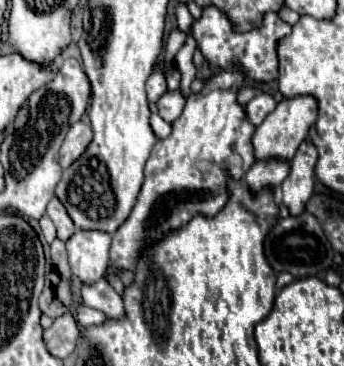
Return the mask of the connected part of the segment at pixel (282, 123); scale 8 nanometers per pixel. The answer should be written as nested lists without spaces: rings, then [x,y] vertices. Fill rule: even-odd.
[[[299,95],[291,99],[283,99],[273,113],[265,117],[265,121],[257,127],[253,135],[253,147],[255,157],[279,157],[285,161],[291,161],[297,147],[303,143],[303,139],[309,133],[309,127],[317,121],[317,99],[311,95]]]

